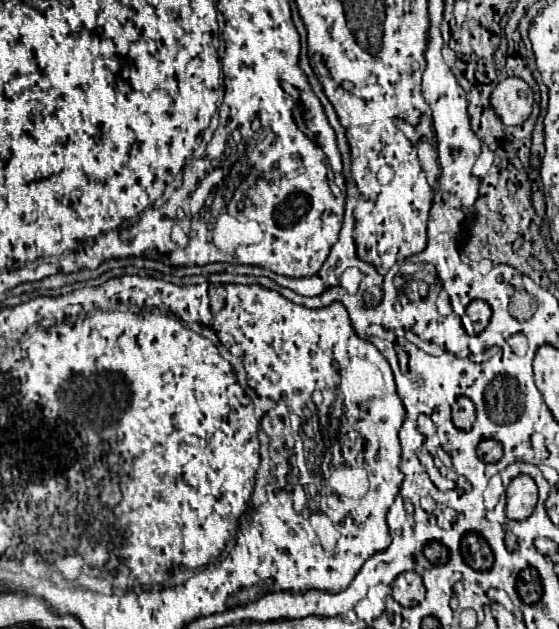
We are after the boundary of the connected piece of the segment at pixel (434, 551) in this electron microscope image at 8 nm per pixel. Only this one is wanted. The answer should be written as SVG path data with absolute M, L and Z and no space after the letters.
M431 541L424 547L423 554L433 564L445 564L448 558L448 550L438 541Z

